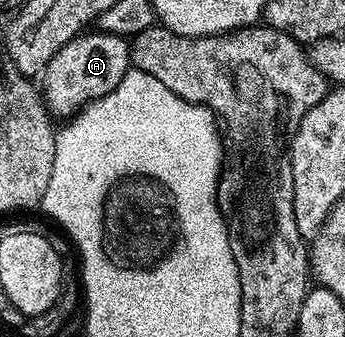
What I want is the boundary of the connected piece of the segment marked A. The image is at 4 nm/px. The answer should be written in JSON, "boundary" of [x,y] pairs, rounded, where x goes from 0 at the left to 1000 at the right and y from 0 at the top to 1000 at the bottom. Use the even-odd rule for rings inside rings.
{"boundary":[[[296,89],[264,92],[188,125],[188,136],[154,160],[133,208],[119,217],[119,282],[139,323],[162,341],[212,338],[264,300],[290,297],[345,252],[351,231],[362,231],[383,199],[380,136],[359,110]]]}

